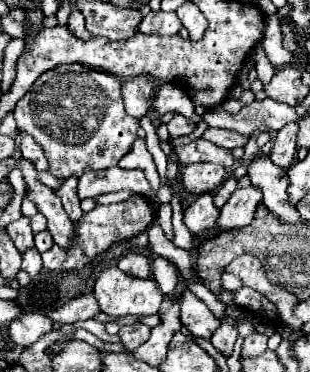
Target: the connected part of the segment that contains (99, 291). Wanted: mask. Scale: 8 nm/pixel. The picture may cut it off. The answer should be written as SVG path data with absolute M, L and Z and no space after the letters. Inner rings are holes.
M117 266L103 268L97 274L93 294L101 310L109 316L155 314L163 300L155 280L143 280L133 274L125 274Z

